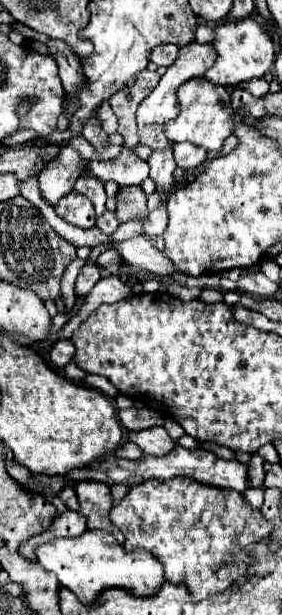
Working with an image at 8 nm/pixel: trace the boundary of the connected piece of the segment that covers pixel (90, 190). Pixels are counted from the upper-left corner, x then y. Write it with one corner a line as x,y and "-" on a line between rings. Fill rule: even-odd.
79,177
77,183
75,183
75,191
77,191
77,193
83,193
83,195
87,195
87,197
91,199
97,217
101,217
101,215
105,213
107,195
105,195
103,181
99,181
99,179
95,179
95,177

